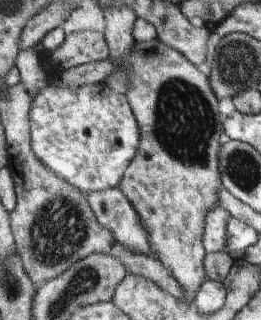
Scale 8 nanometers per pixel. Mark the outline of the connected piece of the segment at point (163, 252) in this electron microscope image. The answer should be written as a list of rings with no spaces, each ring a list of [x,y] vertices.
[[[157,38],[150,42],[137,42],[132,52],[124,54],[118,62],[120,68],[112,59],[102,62],[92,62],[86,66],[76,66],[75,69],[63,71],[58,80],[50,80],[50,86],[72,86],[72,88],[99,85],[105,83],[108,74],[124,72],[128,74],[128,92],[125,96],[130,102],[132,112],[140,132],[140,146],[136,156],[124,171],[119,187],[128,202],[134,206],[140,216],[144,230],[148,232],[148,240],[152,246],[152,255],[176,278],[182,286],[184,296],[181,300],[193,302],[200,285],[207,278],[204,272],[204,218],[212,206],[218,206],[218,194],[224,190],[220,176],[220,135],[225,133],[223,122],[220,120],[219,96],[210,86],[210,78],[202,73],[183,54],[176,52],[170,46],[162,46]]]

